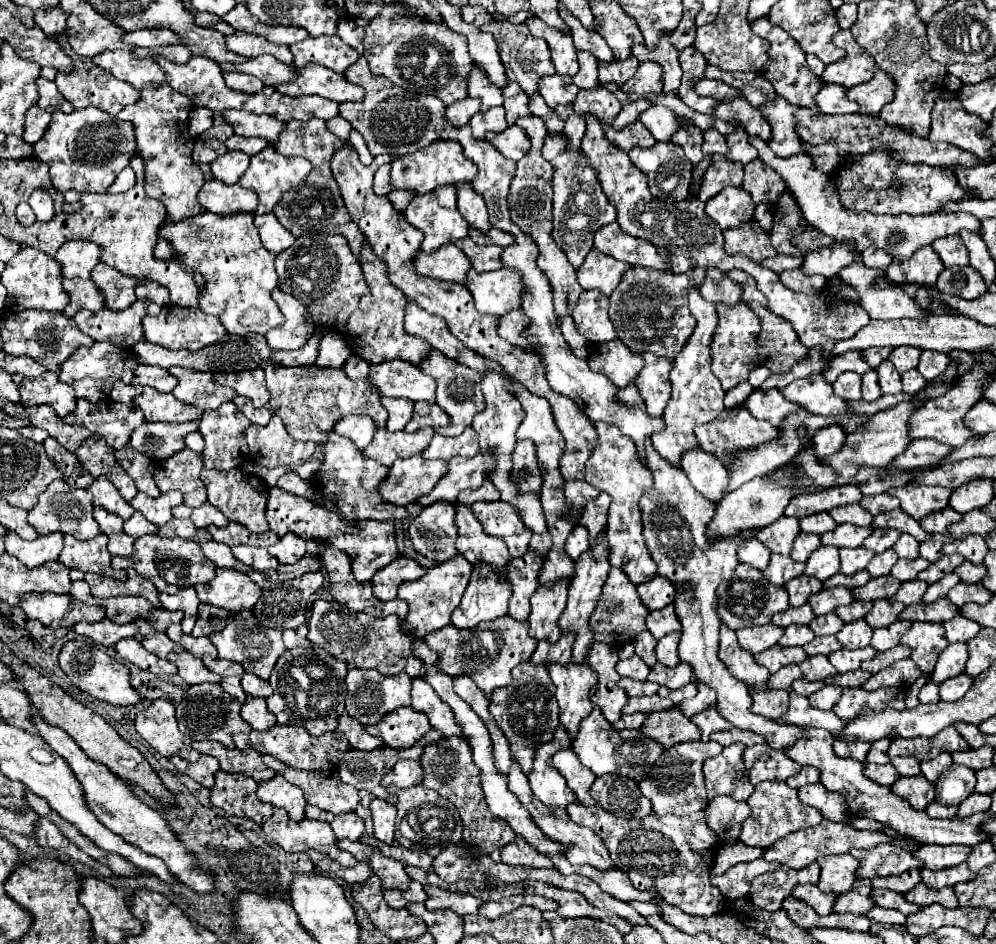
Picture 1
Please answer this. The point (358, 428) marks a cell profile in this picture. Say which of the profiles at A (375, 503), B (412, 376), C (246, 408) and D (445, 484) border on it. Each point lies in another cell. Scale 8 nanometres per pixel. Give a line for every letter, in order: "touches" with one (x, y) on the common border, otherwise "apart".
A: touches (349, 439)
B: apart
C: apart
D: apart

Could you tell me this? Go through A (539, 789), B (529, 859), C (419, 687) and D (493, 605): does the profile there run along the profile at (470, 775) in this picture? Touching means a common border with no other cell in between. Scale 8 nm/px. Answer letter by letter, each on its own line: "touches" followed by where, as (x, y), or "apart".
A: apart
B: touches (509, 842)
C: touches (452, 736)
D: apart

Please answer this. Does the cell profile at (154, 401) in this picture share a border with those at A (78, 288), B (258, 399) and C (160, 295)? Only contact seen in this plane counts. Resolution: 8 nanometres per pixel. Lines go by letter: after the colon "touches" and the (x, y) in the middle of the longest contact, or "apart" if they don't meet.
A: apart
B: apart
C: apart

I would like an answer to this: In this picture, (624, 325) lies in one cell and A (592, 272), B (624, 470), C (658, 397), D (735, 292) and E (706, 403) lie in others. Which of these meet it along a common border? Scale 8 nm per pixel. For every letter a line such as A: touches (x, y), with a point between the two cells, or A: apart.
A: touches (620, 281)
B: apart
C: touches (657, 355)
D: touches (703, 280)
E: touches (693, 317)

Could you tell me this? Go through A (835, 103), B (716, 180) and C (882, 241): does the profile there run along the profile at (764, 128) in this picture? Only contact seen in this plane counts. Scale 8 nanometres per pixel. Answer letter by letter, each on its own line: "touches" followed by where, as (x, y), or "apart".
A: apart
B: apart
C: touches (759, 137)

